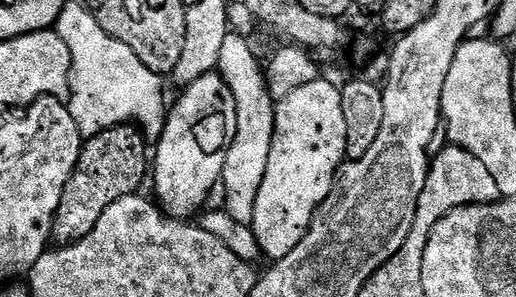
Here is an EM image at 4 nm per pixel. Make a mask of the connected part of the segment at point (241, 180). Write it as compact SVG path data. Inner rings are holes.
M229 31L226 43L222 43L218 72L226 79L238 111L234 143L230 143L230 151L224 164L222 208L230 215L230 219L238 219L238 223L251 225L254 219L254 203L258 203L258 187L262 187L262 179L266 176L266 163L270 163L270 143L274 139L276 106L271 91L268 90L262 61L260 65L255 51L248 46L247 39L239 37L236 31Z

